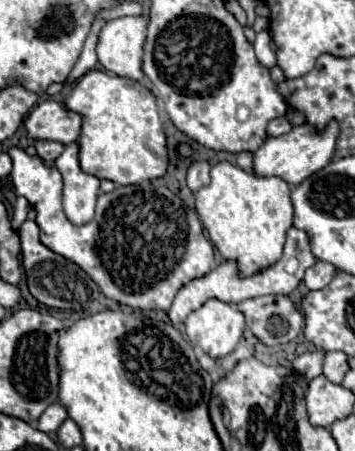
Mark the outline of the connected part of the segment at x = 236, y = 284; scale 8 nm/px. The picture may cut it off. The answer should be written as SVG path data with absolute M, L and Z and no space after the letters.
M291 227L289 233L287 233L287 243L285 243L285 251L283 251L283 259L271 267L271 269L263 269L251 277L239 277L237 273L237 265L233 261L223 261L219 267L215 267L207 277L201 277L201 279L195 279L191 281L189 285L185 285L171 309L169 309L169 319L173 323L181 323L185 321L185 317L199 309L207 299L219 299L219 301L225 301L225 303L239 303L239 301L245 301L245 299L251 299L251 297L259 297L259 295L289 295L303 279L303 273L305 269L309 269L317 259L313 257L311 253L311 245L309 245L309 237L307 233L303 233L301 229L295 229Z

